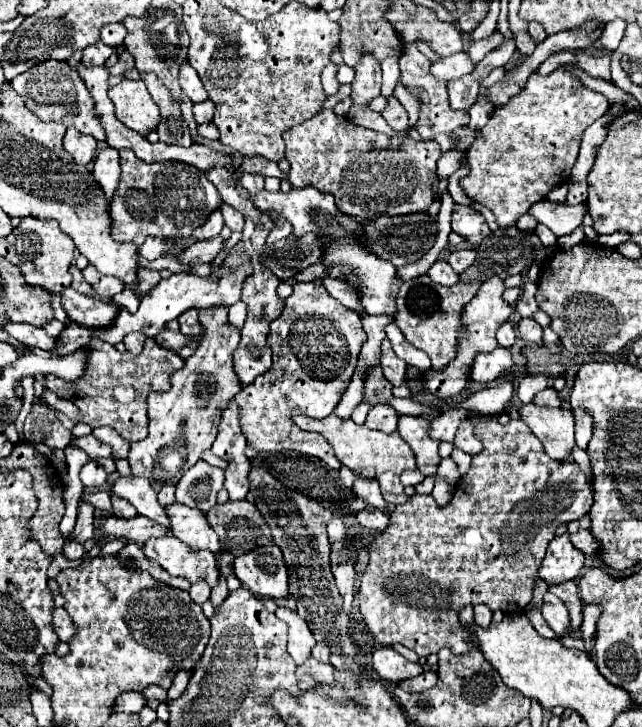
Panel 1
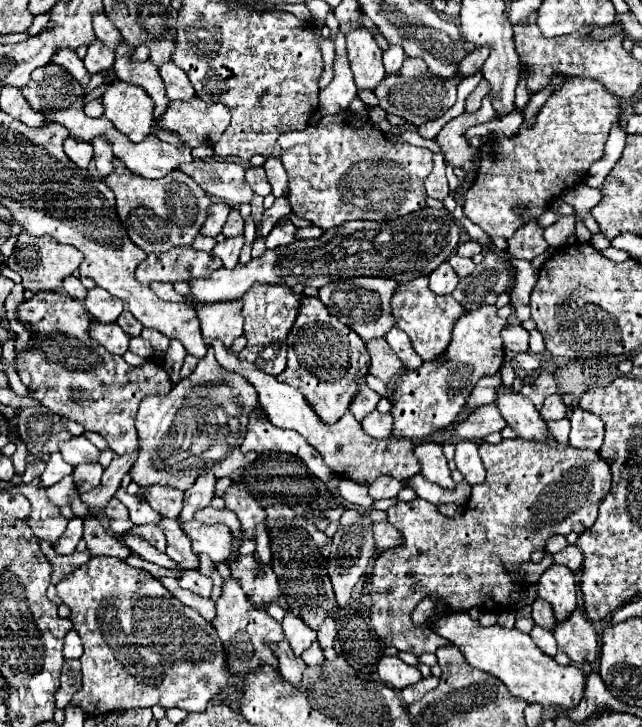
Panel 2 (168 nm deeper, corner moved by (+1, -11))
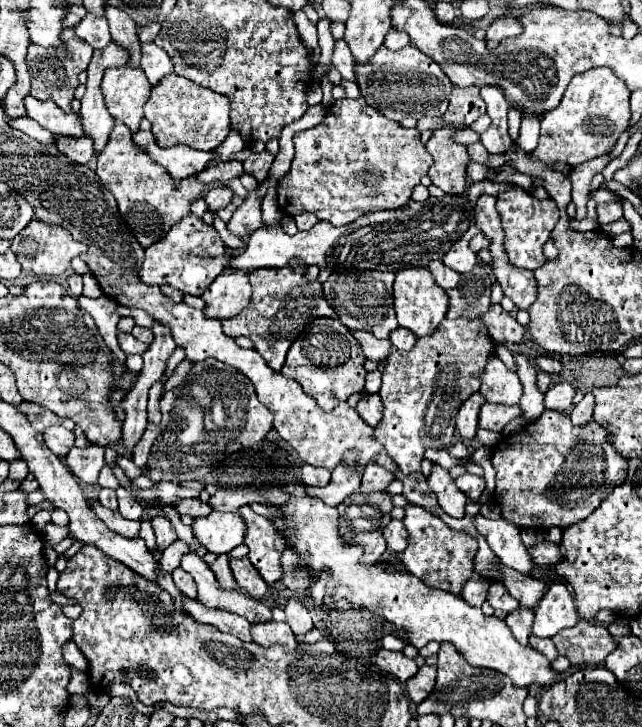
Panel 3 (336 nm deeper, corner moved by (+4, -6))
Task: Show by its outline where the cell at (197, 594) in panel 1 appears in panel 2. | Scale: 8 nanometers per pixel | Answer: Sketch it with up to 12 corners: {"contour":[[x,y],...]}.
{"contour":[[188,571],[178,579],[182,589],[210,597],[210,577]]}

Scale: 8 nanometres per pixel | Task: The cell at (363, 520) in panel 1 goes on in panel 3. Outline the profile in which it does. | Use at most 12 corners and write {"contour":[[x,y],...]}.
{"contour":[[391,520],[383,530],[387,548],[403,552],[407,530],[401,520]]}

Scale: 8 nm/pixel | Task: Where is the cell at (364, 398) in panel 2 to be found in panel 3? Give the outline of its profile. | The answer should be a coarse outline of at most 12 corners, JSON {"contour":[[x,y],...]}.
{"contour":[[369,372],[365,378],[365,392],[377,394],[381,386],[381,372]]}

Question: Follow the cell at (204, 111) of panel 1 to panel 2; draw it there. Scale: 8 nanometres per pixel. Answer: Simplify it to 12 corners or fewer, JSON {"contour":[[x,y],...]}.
{"contour":[[170,101],[154,123],[190,149],[214,147],[230,125],[224,103]]}

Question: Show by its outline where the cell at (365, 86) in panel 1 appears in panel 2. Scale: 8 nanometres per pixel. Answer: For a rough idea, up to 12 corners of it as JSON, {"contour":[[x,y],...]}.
{"contour":[[368,29],[346,35],[358,89],[386,75],[382,47]]}

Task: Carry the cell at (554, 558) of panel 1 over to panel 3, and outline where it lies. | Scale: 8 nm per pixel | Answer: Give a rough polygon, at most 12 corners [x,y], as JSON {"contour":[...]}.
{"contour":[[553,582],[535,608],[533,634],[551,638],[579,620],[563,582]]}

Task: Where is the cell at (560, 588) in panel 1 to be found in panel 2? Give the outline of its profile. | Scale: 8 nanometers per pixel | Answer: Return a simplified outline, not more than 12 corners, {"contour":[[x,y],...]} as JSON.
{"contour":[[582,609],[554,629],[574,665],[594,663],[600,637]]}

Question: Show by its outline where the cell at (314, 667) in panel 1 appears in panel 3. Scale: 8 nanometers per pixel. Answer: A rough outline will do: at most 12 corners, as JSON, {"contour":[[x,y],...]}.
{"contour":[[285,622],[251,626],[259,646],[295,650],[297,640]]}

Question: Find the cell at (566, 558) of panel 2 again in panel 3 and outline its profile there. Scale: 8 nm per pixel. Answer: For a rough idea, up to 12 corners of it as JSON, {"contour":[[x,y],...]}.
{"contour":[[539,542],[531,552],[535,564],[555,566],[561,548],[555,542]]}

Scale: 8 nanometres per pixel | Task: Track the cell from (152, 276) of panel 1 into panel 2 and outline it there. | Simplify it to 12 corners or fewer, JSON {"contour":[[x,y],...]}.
{"contour":[[152,283],[154,291],[164,301],[180,301],[182,297],[168,283]]}

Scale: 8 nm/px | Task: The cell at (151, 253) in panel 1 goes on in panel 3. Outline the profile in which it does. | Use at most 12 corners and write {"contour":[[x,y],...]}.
{"contour":[[189,214],[145,250],[139,278],[201,296],[231,256]]}

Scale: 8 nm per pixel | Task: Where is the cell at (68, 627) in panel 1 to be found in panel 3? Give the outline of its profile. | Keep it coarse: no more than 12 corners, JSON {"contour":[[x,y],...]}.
{"contour":[[73,640],[63,646],[69,666],[87,672],[87,660]]}

